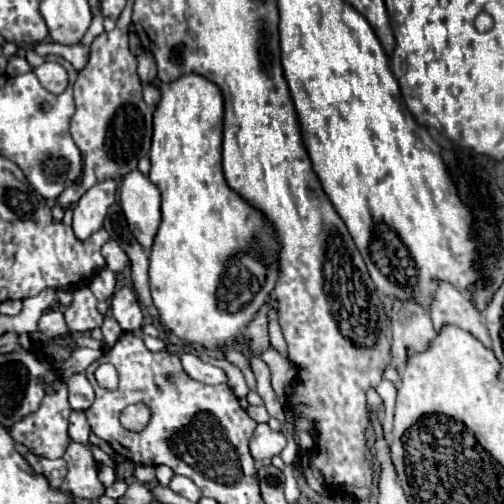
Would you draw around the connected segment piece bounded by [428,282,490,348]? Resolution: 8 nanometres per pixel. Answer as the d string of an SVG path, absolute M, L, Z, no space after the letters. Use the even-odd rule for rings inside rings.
M438 282L428 310L436 330L440 330L440 326L444 324L454 324L470 332L476 340L490 348L490 336L488 328L482 322L482 314L474 308L472 300L464 292L454 288L450 282Z

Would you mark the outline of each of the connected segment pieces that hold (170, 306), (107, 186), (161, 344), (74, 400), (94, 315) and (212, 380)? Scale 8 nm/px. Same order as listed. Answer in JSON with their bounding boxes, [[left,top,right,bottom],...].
[[150,74,280,350],[72,180,116,240],[130,329,167,352],[66,374,94,412],[64,286,104,332],[180,354,226,384]]

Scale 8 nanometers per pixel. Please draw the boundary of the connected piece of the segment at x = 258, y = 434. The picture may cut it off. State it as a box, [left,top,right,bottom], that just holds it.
[250,424,286,460]

